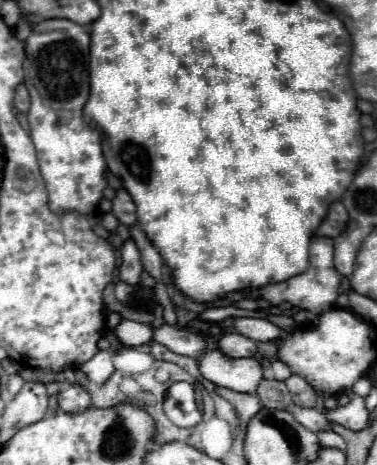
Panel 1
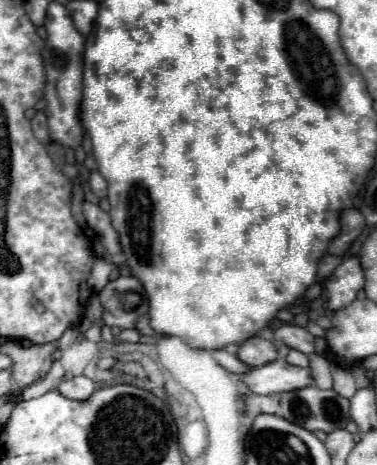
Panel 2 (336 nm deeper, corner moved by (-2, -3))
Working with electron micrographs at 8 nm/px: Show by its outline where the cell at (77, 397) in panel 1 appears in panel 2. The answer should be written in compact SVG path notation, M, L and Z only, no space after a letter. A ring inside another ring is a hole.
M78 375L74 379L64 379L58 387L58 391L74 401L86 401L94 391L96 391L96 383L84 375Z

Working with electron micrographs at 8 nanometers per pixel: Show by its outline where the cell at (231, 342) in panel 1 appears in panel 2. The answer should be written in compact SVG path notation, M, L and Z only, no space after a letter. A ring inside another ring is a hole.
M254 335L254 337L246 339L244 343L240 343L236 355L248 367L260 367L260 365L272 363L272 361L278 359L274 343L268 341L268 339L262 339L258 335Z

